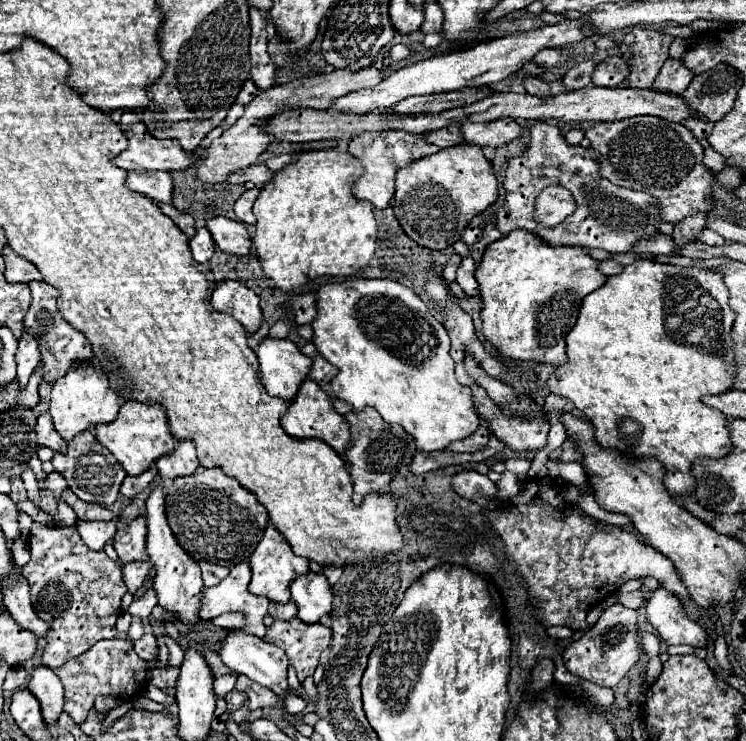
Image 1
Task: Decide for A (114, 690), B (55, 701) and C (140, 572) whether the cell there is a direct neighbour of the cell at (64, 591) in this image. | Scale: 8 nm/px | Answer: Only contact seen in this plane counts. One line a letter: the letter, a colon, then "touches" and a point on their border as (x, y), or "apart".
A: touches (84, 651)
B: touches (49, 667)
C: touches (122, 579)

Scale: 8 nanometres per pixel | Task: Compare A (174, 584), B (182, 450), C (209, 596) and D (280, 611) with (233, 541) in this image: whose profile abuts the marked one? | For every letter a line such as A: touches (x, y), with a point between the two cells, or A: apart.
A: touches (173, 532)
B: touches (186, 475)
C: touches (238, 563)
D: apart

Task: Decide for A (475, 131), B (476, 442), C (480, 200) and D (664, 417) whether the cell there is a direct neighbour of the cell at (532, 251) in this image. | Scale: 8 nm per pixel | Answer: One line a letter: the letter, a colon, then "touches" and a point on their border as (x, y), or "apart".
A: apart
B: apart
C: apart
D: touches (575, 322)

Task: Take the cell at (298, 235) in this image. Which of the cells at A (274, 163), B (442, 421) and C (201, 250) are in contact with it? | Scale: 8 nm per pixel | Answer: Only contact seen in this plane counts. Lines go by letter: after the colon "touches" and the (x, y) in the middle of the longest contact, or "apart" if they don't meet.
A: touches (287, 164)
B: touches (344, 279)
C: apart

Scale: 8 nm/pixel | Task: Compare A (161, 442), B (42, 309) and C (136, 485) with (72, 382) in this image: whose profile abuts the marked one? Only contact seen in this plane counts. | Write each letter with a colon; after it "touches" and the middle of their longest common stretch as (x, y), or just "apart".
A: touches (114, 419)
B: touches (72, 366)
C: apart

